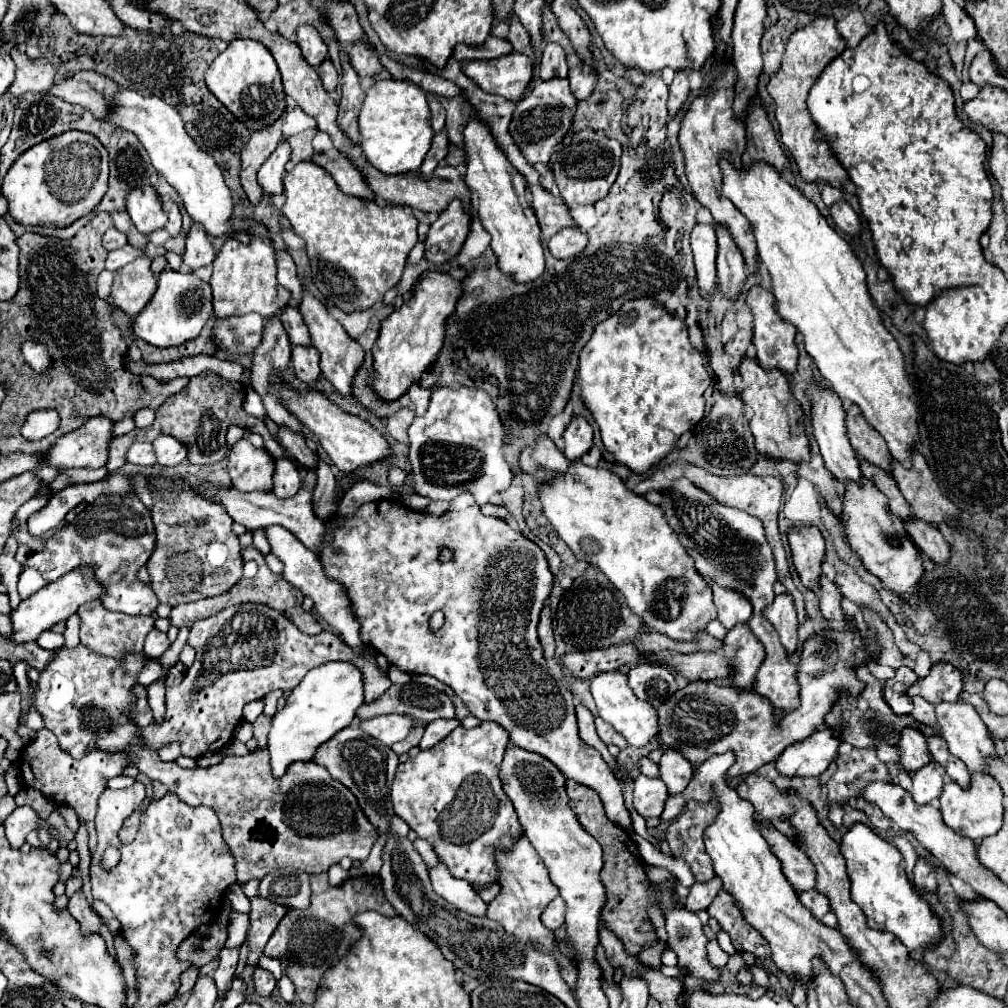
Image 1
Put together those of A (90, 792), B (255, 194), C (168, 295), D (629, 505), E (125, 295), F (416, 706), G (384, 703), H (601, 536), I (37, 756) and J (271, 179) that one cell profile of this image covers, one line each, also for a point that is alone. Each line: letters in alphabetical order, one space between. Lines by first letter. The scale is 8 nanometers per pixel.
A I
B
C
D H
E
F G
J

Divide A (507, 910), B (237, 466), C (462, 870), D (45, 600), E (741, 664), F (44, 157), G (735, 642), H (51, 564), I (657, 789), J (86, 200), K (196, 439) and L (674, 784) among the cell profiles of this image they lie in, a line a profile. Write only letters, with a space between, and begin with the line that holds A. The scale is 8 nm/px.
A
B
C
D
E G
F J
H
I
K
L

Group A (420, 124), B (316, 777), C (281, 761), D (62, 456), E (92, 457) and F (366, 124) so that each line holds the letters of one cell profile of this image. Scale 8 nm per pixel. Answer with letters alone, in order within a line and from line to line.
A F
B
C
D E

